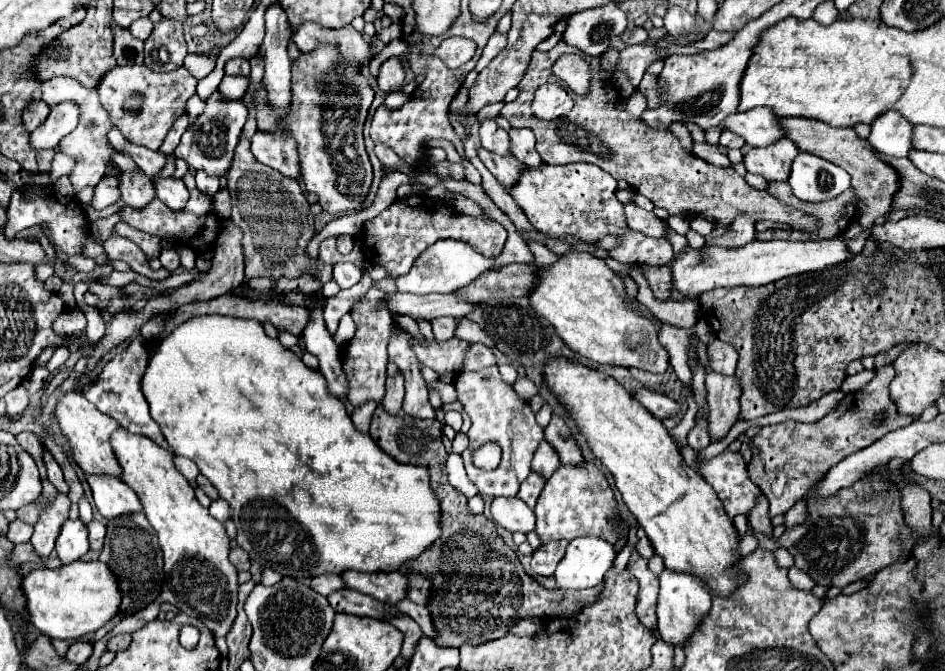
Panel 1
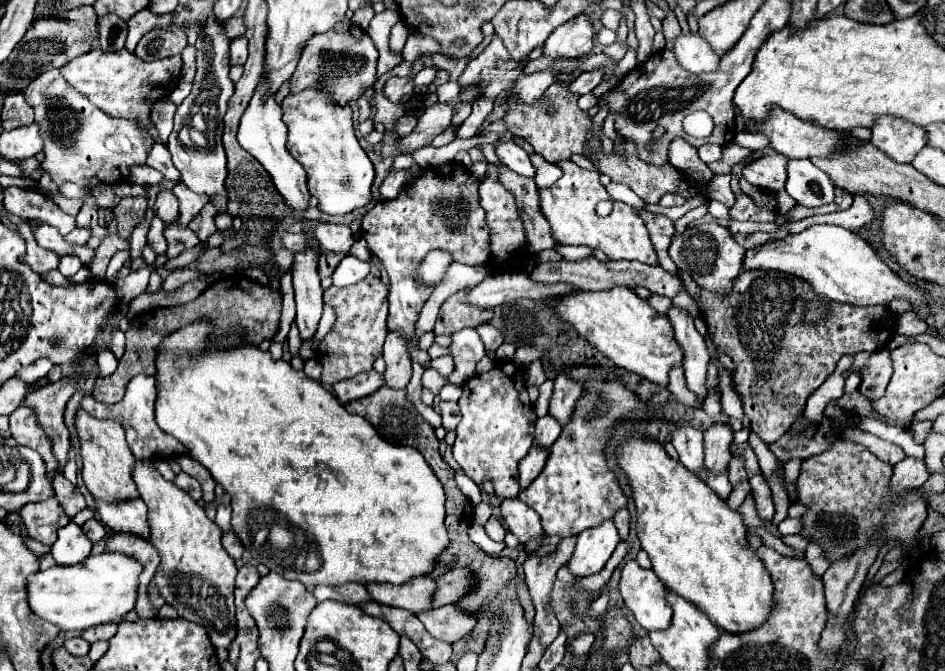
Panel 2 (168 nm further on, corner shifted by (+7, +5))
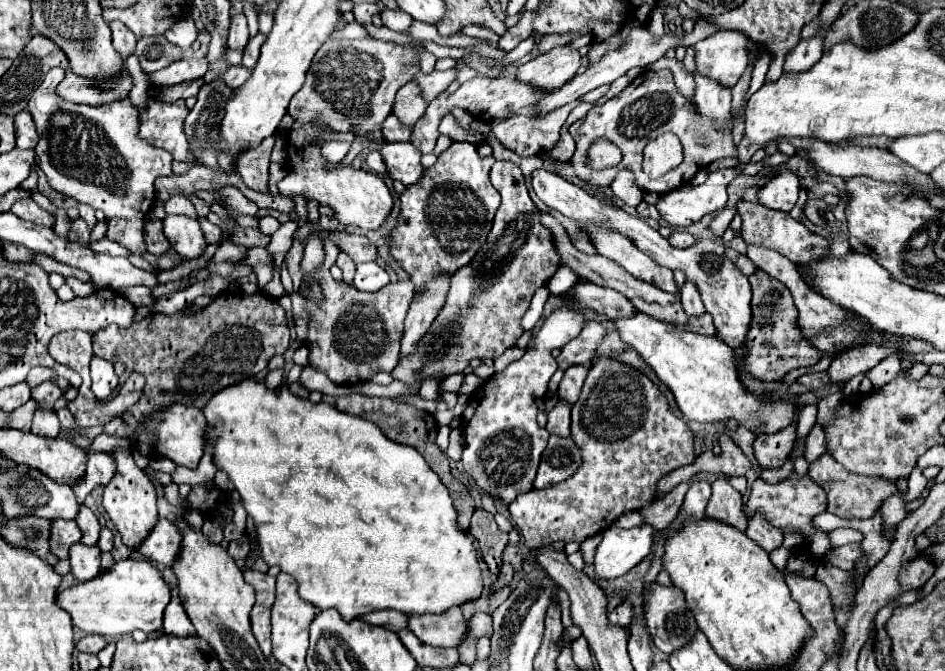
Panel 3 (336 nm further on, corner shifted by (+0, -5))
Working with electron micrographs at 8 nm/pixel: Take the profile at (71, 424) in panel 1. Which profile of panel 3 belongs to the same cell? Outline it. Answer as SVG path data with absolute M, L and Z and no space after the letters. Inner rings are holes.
M112 451L118 471L112 477L112 481L104 487L104 509L108 513L108 517L112 519L112 523L116 525L116 529L122 535L122 541L126 547L134 549L138 547L138 543L142 543L142 539L146 535L150 535L150 527L154 527L154 523L158 521L158 509L156 509L156 487L154 483L142 473L142 469L134 463L132 455L126 451Z

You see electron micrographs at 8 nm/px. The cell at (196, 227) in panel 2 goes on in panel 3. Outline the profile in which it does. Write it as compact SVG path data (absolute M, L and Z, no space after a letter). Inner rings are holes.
M200 219L200 227L204 231L204 237L208 243L220 243L222 239L222 229L218 225L212 225L208 219Z

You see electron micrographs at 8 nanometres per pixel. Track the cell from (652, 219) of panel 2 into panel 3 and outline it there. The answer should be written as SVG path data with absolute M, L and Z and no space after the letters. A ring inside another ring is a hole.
M674 231L668 241L670 241L674 247L678 247L678 249L686 249L686 247L692 247L692 245L696 243L696 237L692 237L692 235L686 233L686 231Z

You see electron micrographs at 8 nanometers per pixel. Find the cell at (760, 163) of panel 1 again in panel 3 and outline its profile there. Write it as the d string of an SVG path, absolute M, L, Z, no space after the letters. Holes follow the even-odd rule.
M780 171L766 187L758 191L758 201L766 205L768 209L778 209L778 211L792 211L798 199L798 177L792 171Z

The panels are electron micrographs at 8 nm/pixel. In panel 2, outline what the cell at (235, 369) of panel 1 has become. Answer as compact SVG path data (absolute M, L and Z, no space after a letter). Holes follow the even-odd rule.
M197 321L195 325L187 325L187 329L177 329L175 333L163 337L163 349L159 349L155 373L157 381L155 421L167 435L173 435L177 441L181 441L187 449L187 455L199 461L211 473L211 477L223 487L223 491L231 495L233 533L239 537L239 541L251 553L251 557L267 565L267 569L285 575L287 579L301 581L309 589L313 589L315 585L343 585L347 581L357 583L375 581L399 585L415 575L429 573L433 569L433 561L449 545L449 537L443 525L445 521L443 485L439 483L427 461L421 457L421 453L413 447L399 447L383 441L365 417L347 413L339 399L333 397L319 381L309 379L303 371L295 371L283 359L273 361L271 353L261 351L257 345L247 345L247 349L227 349L227 353L219 353L219 349L207 351L207 333L211 333L211 325L207 325L207 321Z

